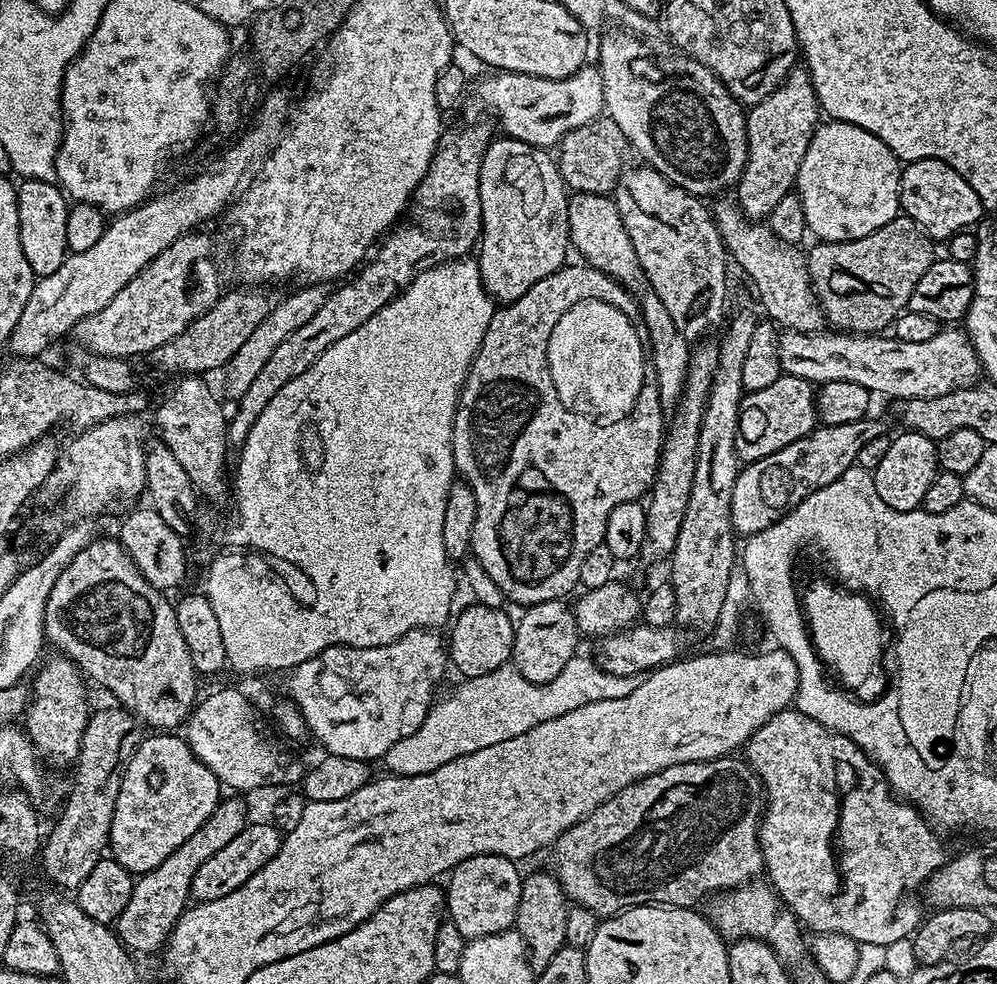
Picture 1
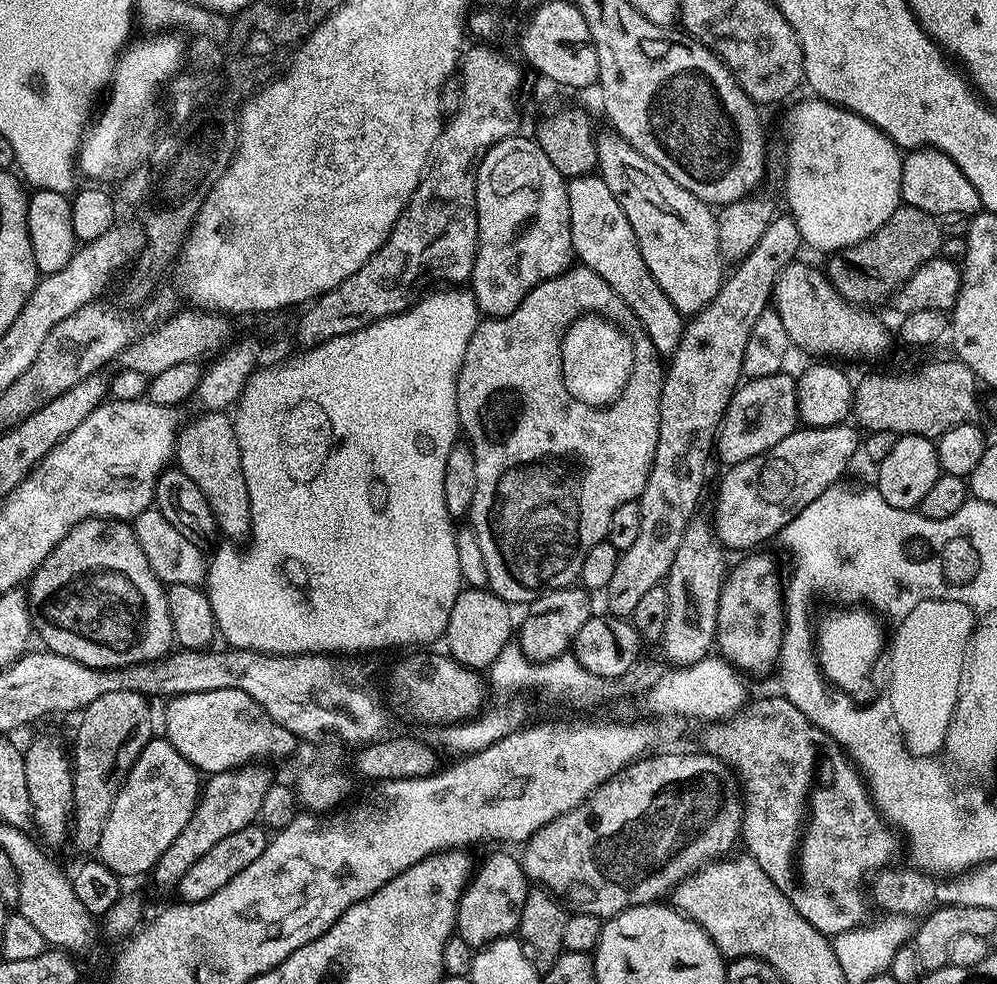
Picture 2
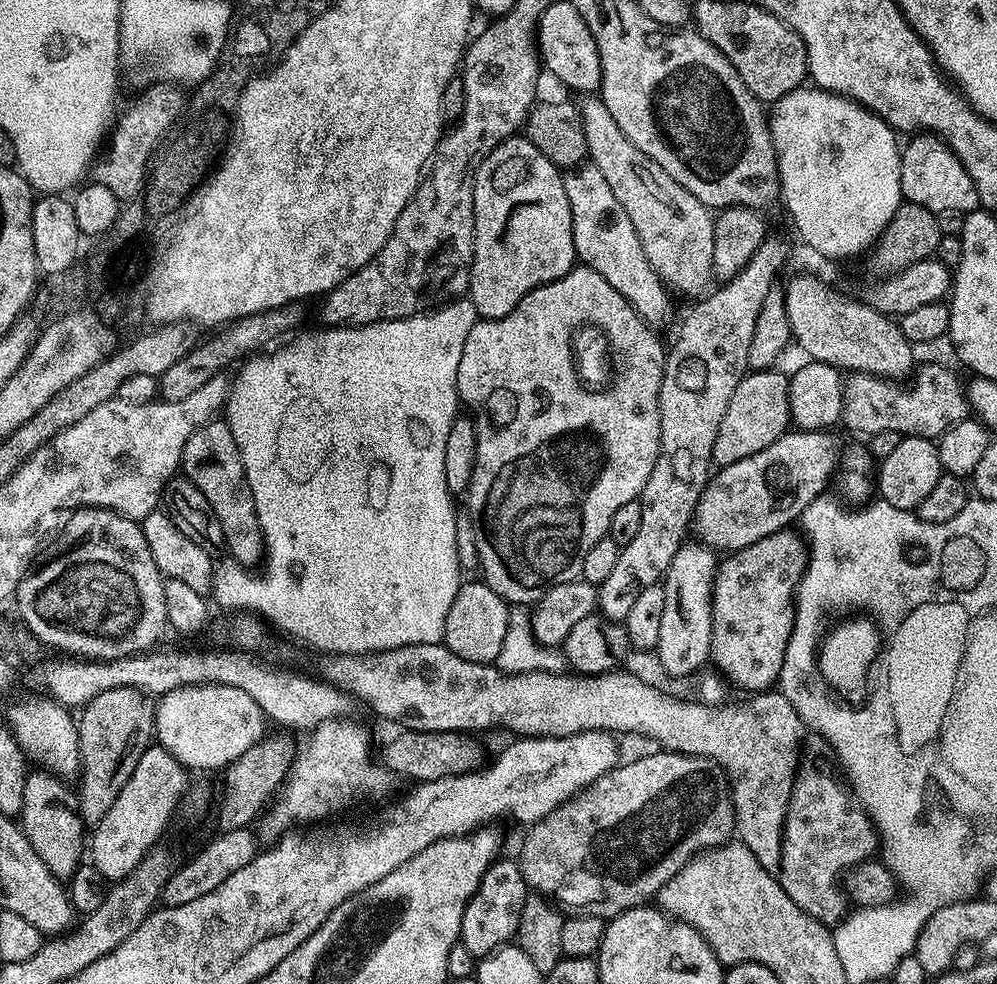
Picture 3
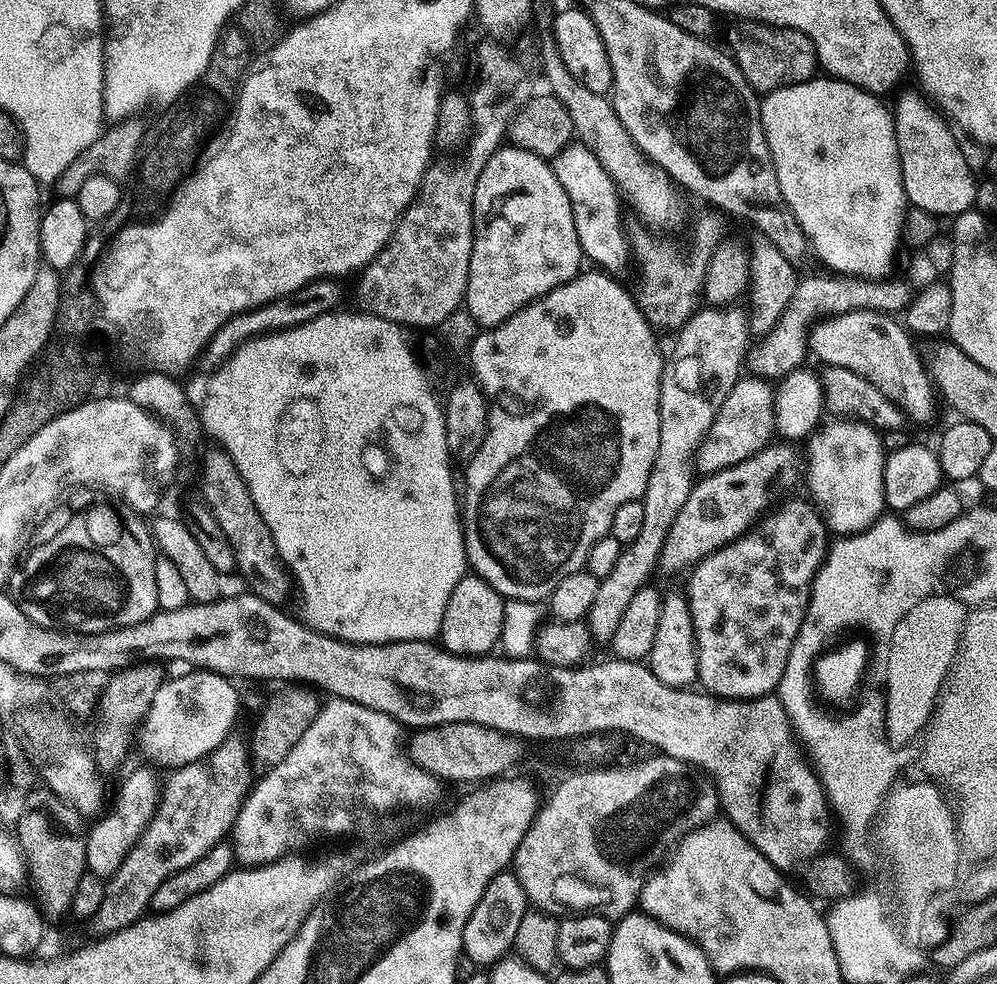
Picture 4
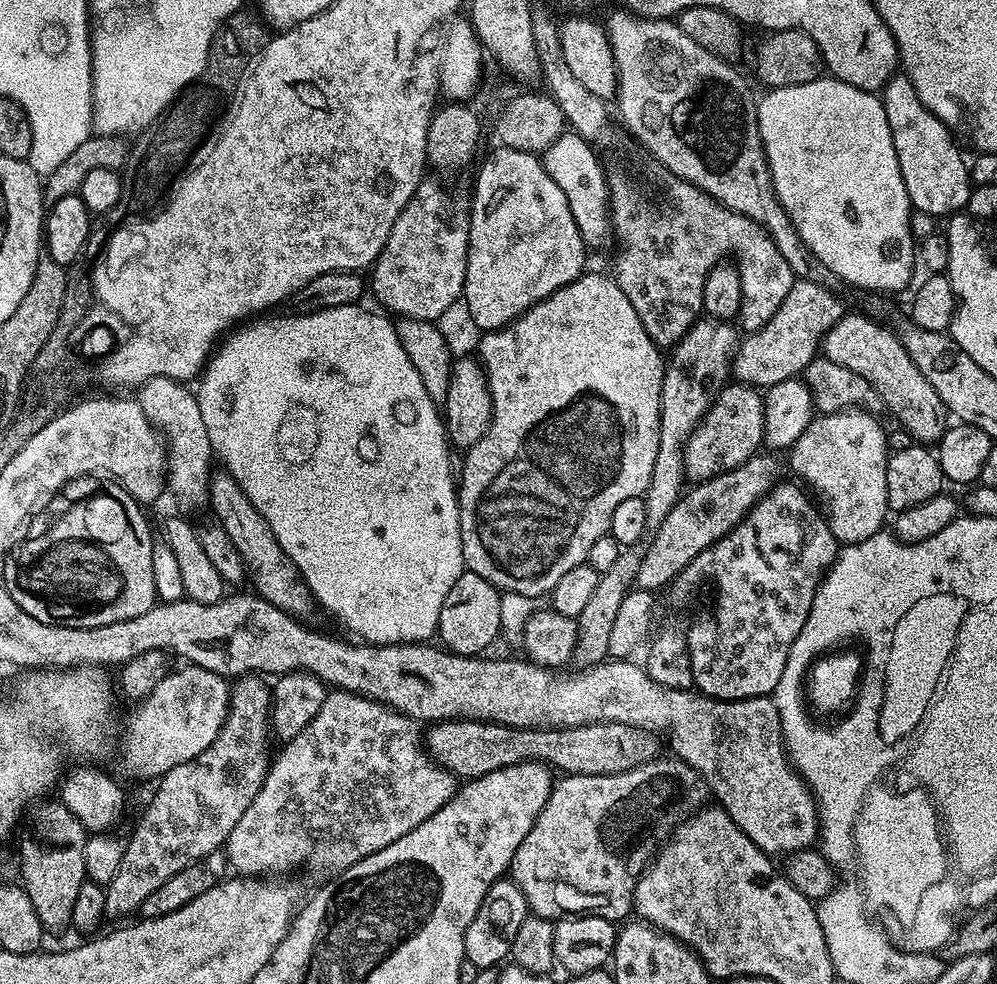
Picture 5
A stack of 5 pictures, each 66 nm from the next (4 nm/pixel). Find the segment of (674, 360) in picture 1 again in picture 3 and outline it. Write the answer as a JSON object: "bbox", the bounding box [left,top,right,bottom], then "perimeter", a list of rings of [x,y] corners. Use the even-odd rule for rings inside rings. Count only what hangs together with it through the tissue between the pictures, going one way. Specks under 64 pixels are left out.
{"bbox":[563,162,672,330],"perimeter":[[[585,162],[563,173],[566,186],[566,198],[570,202],[572,211],[572,233],[574,234],[574,246],[579,263],[585,268],[592,268],[653,329],[661,330],[672,320],[672,302],[669,289],[666,287],[660,275],[650,266],[646,258],[646,250],[642,250],[642,242],[634,230],[634,222],[622,210],[622,202],[614,198],[614,190],[602,178],[602,170],[598,170],[595,164]]]}

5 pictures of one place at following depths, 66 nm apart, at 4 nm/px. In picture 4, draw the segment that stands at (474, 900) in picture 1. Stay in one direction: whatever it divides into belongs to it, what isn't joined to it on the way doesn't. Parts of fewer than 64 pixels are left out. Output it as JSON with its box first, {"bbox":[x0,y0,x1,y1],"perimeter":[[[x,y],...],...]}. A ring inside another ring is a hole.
{"bbox":[462,870,529,966],"perimeter":[[[505,870],[494,874],[466,922],[466,930],[462,934],[463,955],[470,957],[477,966],[491,966],[504,959],[513,951],[518,938],[518,926],[529,911],[528,896],[522,890],[522,882],[518,882],[515,871]]]}

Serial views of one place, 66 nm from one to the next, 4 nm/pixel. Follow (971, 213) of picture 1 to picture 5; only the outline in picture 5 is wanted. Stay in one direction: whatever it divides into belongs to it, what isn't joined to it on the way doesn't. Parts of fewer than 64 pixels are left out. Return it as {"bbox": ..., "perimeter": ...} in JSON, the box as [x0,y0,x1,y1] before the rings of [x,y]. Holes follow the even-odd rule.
{"bbox":[882,74,973,218],"perimeter":[[[897,74],[888,79],[882,89],[886,110],[886,122],[890,122],[890,138],[894,138],[894,154],[898,154],[898,166],[906,182],[906,194],[913,209],[935,218],[951,217],[967,209],[973,182],[968,177],[969,161],[960,153],[957,137],[952,129],[918,98],[918,90],[907,74]]]}

